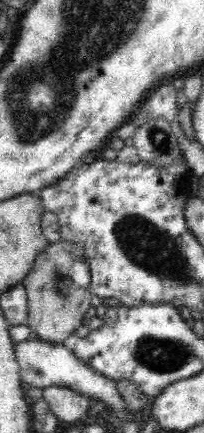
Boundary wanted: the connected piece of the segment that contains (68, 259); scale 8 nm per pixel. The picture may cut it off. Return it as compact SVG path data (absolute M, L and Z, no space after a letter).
M60 239L52 244L48 244L39 251L31 271L22 280L28 297L26 323L31 327L32 337L44 342L60 344L73 335L78 327L81 327L81 321L83 321L87 314L91 314L92 311L90 307L92 296L90 277L91 269L89 268L89 260L87 260L87 251L82 245L74 241Z

